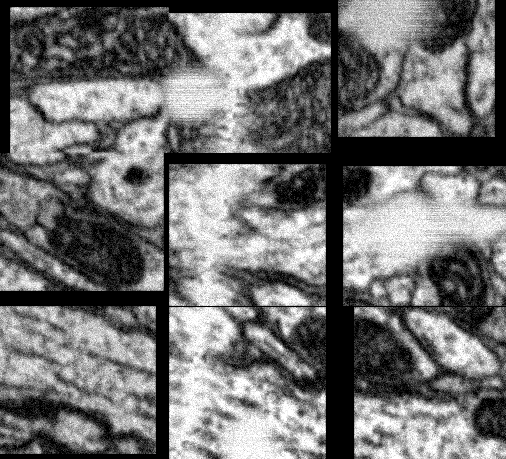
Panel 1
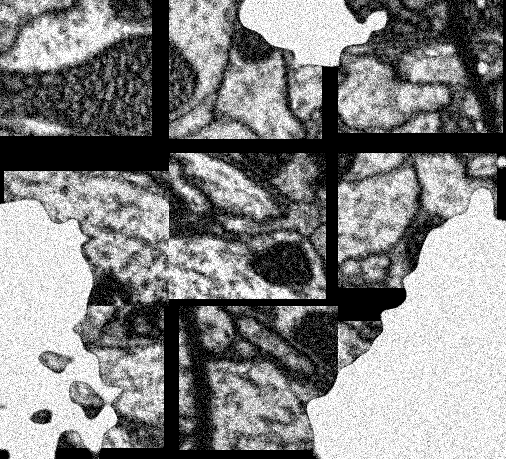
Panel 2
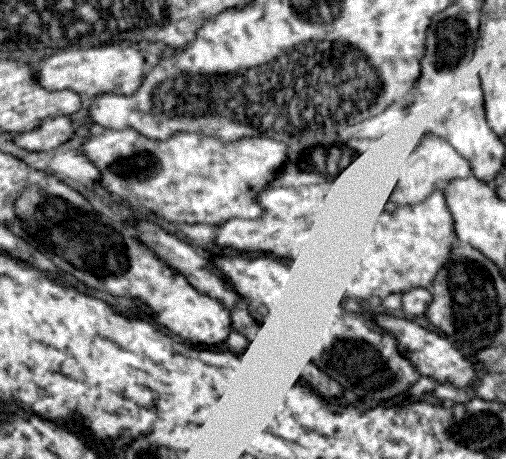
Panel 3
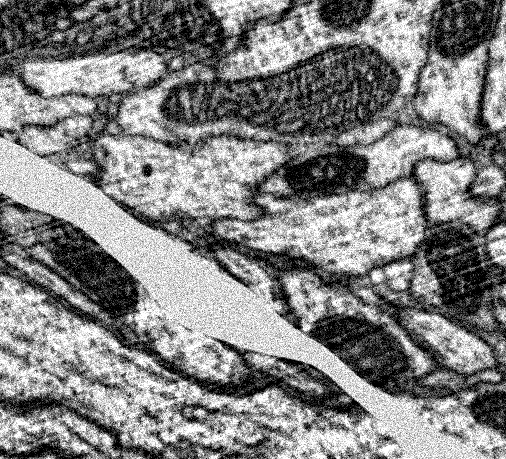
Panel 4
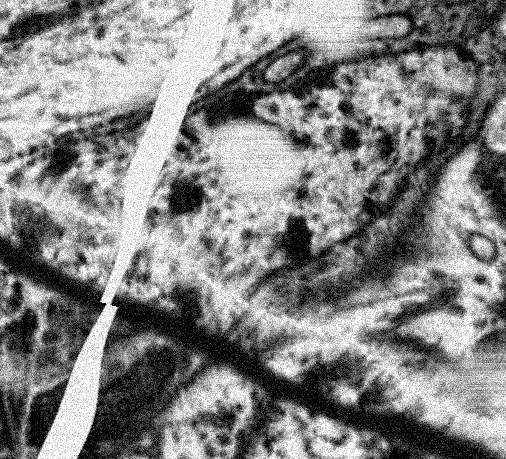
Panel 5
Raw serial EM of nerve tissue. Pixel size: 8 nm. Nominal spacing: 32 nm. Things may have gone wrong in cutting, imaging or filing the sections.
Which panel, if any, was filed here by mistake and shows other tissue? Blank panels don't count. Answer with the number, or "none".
5

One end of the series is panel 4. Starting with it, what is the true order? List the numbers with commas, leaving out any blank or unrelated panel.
4, 1, 2, 3

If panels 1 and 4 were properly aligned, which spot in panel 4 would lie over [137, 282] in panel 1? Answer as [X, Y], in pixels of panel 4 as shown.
[130, 310]

